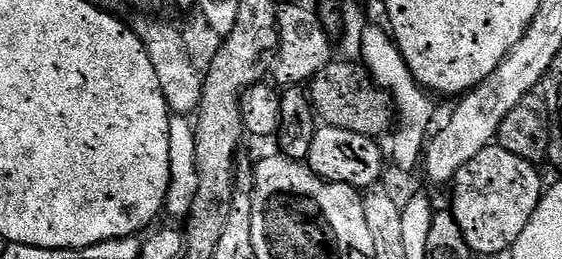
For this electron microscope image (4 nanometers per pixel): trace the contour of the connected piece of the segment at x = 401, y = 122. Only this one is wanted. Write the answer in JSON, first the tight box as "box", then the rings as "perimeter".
{"box":[359,27,432,172],"perimeter":[[[383,27],[381,28],[368,28],[361,34],[359,59],[376,87],[384,89],[391,96],[395,111],[398,113],[398,127],[390,136],[391,167],[393,164],[400,172],[412,172],[415,168],[417,171],[424,155],[426,141],[430,136],[430,131],[428,132],[428,127],[432,124],[432,104],[428,101],[430,96],[417,83],[414,74],[406,66],[404,55],[396,47],[391,35]]]}

